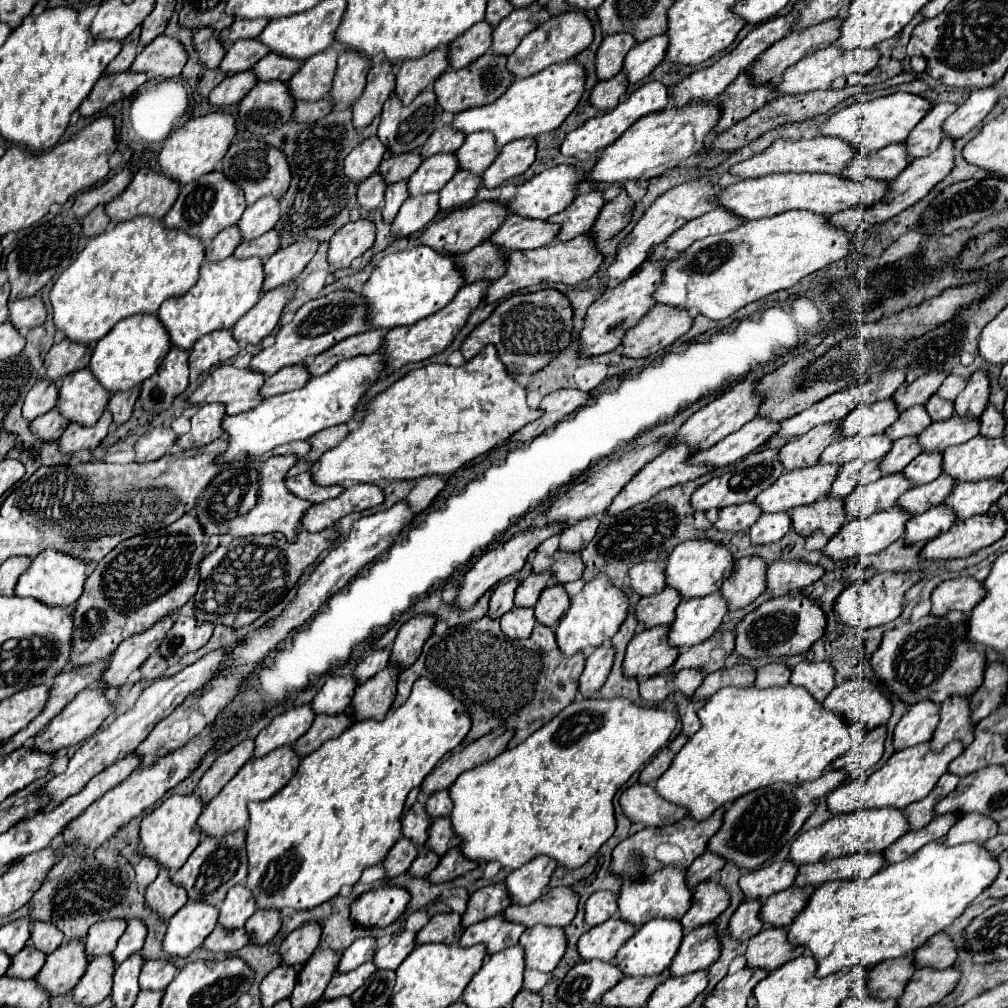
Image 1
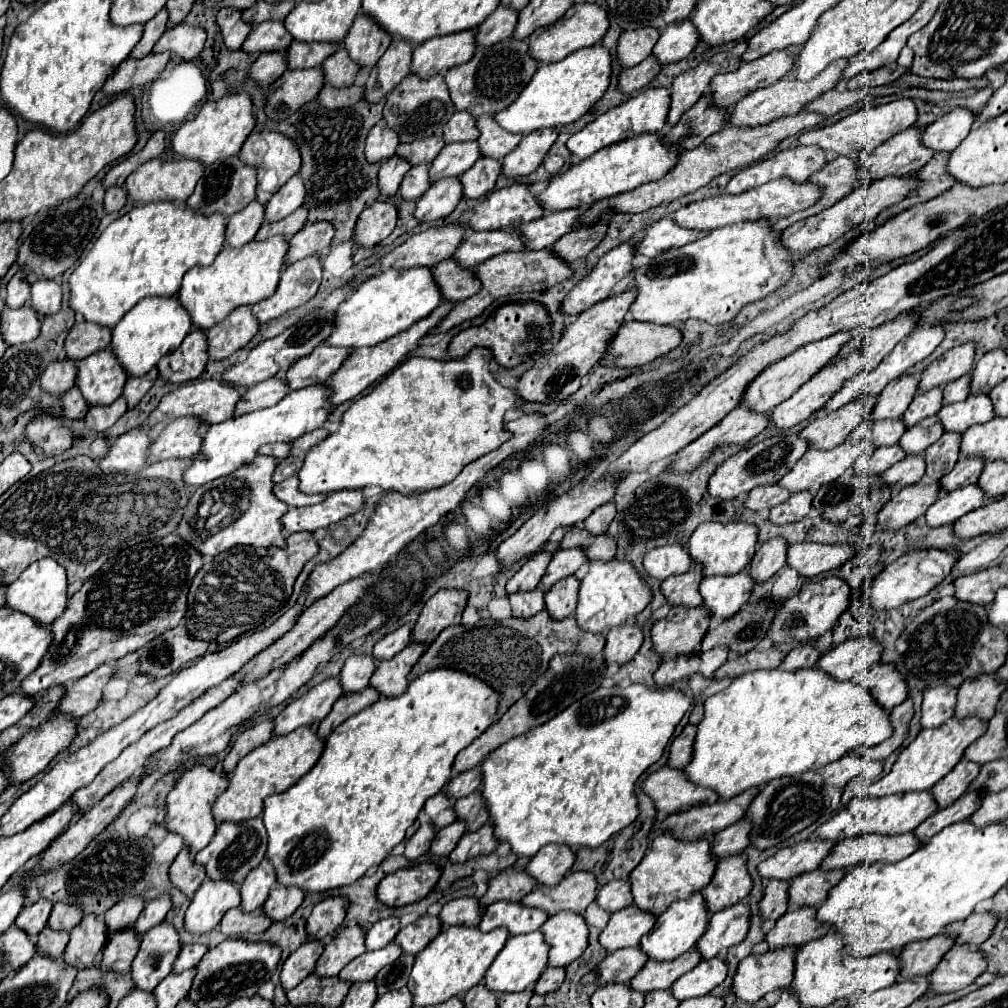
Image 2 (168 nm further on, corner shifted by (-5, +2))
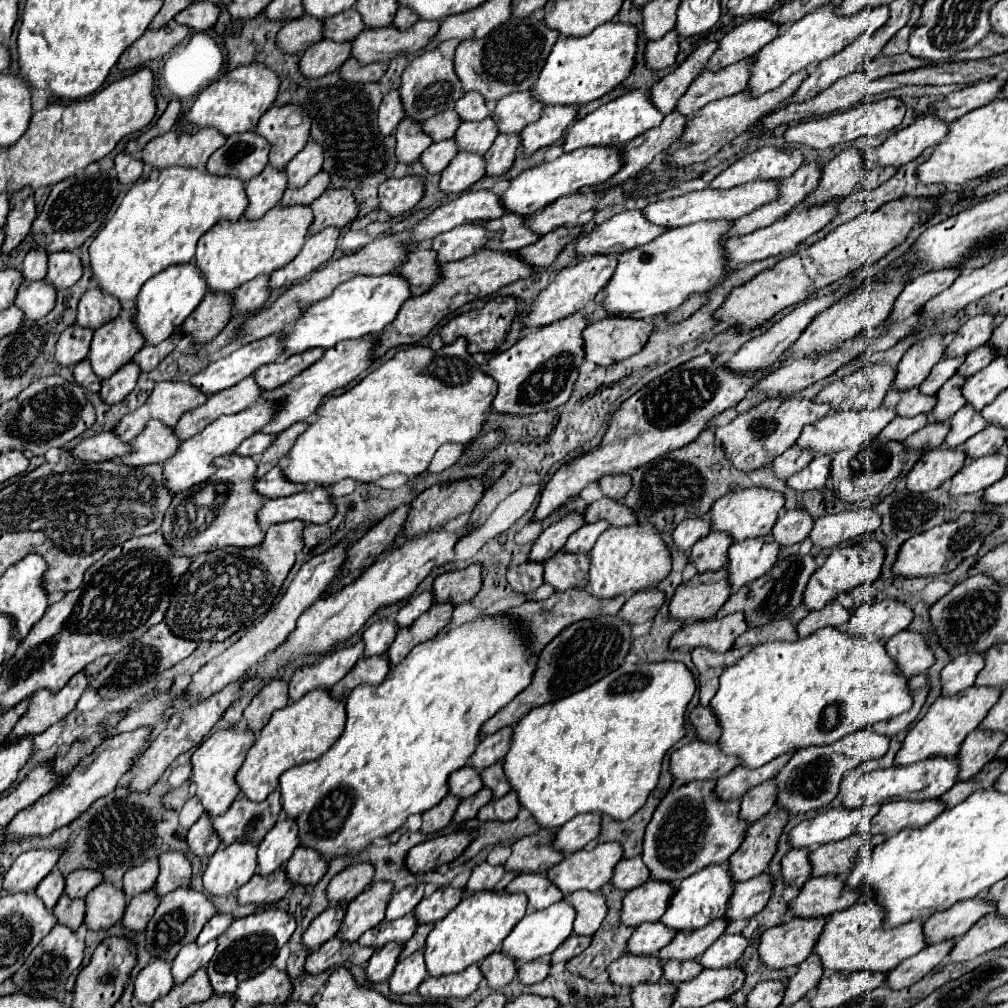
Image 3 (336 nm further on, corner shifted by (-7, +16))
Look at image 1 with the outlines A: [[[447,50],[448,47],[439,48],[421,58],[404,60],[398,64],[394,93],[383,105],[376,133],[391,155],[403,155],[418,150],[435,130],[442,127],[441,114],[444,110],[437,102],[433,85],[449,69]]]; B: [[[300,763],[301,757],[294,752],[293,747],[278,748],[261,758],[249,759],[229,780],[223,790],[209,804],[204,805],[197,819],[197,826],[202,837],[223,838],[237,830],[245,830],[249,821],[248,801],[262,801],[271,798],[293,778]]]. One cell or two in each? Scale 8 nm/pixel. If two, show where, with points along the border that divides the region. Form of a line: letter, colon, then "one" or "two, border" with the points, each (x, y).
A: two, border (432, 86), (425, 87), (407, 105), (393, 93)
B: one

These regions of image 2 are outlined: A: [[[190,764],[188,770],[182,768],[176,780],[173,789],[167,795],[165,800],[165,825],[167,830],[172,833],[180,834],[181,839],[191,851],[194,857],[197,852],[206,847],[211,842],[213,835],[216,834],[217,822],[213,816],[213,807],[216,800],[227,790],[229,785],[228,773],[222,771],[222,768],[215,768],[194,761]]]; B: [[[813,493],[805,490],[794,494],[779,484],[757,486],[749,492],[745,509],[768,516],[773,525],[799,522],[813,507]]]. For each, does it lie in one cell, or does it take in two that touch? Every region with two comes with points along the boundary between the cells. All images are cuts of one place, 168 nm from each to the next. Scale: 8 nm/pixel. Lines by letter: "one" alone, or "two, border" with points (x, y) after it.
A: one
B: two, border (792, 492), (786, 499), (774, 505), (768, 511), (768, 515)

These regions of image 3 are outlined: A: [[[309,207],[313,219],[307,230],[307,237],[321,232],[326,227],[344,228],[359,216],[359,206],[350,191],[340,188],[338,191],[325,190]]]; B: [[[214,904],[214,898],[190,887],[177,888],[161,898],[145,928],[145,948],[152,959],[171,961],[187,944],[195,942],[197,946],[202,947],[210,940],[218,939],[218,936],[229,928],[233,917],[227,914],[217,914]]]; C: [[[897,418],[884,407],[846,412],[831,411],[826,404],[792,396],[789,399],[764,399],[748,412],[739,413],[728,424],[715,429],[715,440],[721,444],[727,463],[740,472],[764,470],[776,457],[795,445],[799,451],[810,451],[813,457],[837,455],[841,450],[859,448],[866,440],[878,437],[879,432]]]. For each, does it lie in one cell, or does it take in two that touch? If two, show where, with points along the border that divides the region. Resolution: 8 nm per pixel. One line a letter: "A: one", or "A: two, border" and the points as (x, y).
A: one
B: two, border (216, 913), (201, 927), (195, 937), (195, 941)
C: two, border (831, 411), (815, 422), (808, 423), (799, 433), (795, 444)

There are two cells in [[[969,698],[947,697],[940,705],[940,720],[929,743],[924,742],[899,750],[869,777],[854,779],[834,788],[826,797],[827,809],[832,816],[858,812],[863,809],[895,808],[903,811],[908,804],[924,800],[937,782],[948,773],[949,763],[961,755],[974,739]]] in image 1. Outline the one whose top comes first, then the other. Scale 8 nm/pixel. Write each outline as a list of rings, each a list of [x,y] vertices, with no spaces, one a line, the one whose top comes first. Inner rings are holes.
[[[947,697],[940,705],[940,720],[928,743],[932,752],[939,753],[953,741],[968,748],[974,739],[974,725],[971,723],[969,698]]]
[[[953,741],[939,753],[932,752],[927,742],[899,750],[869,777],[854,779],[834,788],[826,797],[827,809],[832,816],[858,812],[863,809],[895,808],[903,811],[908,804],[924,800],[935,788],[937,782],[948,773],[949,763],[961,755],[964,746]]]

